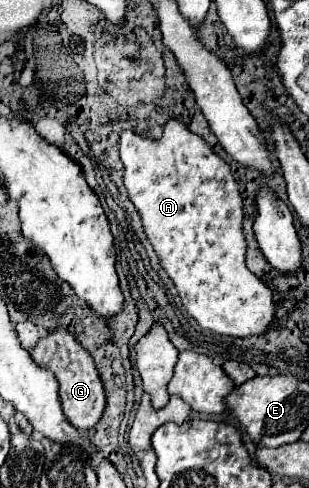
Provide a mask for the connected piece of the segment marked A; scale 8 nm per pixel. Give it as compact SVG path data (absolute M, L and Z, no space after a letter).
M170 119L162 127L158 139L148 139L134 131L120 131L120 159L124 163L124 185L128 197L142 217L144 233L152 243L162 269L176 285L184 309L202 329L220 335L264 335L276 319L276 303L270 301L272 289L246 267L248 245L242 229L244 203L228 163L222 161L200 135L192 133L176 119Z

